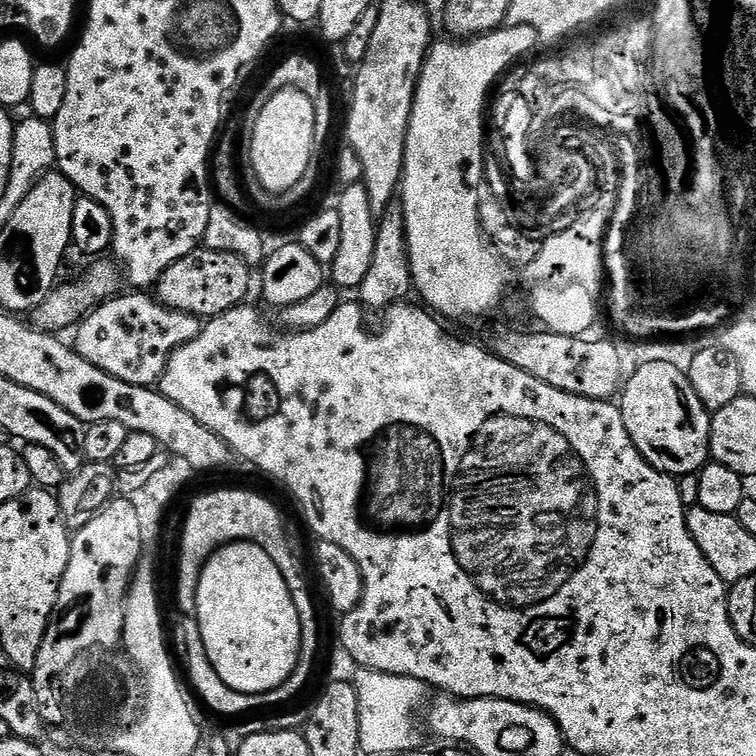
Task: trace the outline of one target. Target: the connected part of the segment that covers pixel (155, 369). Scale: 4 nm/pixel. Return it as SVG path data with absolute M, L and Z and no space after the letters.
M132 290L129 293L129 296L117 294L105 300L75 325L74 347L78 355L98 366L98 370L122 378L122 382L151 388L159 385L174 350L198 338L202 320L194 314L166 306L147 291Z

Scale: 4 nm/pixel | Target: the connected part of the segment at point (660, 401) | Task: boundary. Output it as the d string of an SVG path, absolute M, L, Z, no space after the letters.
M669 362L647 363L626 380L618 396L618 407L622 414L622 422L626 422L626 434L630 434L642 458L650 462L650 466L654 466L659 472L679 478L699 473L700 469L709 463L708 443L712 418L708 409L702 406L702 402L694 394L687 372L670 366Z

